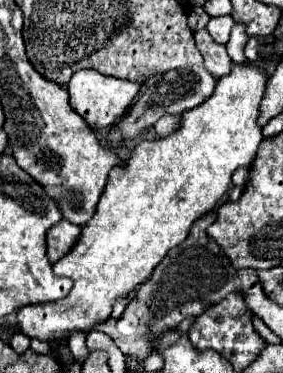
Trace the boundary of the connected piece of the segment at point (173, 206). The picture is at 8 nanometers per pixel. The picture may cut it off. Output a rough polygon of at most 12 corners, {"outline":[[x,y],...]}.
{"outline":[[251,63],[109,173],[21,333],[89,333],[251,167]]}

